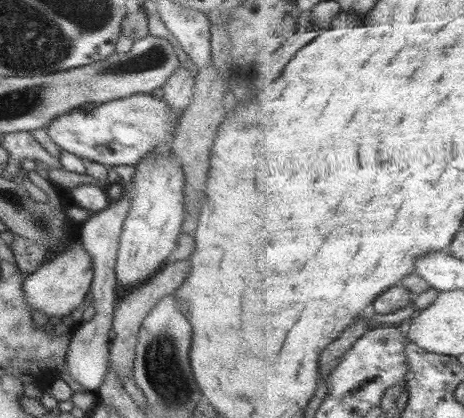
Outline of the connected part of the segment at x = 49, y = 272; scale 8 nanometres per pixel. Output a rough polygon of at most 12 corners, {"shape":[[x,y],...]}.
{"shape":[[78,238],[24,275],[22,296],[46,317],[70,315],[93,266]]}

